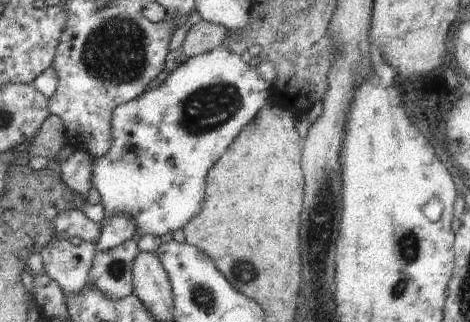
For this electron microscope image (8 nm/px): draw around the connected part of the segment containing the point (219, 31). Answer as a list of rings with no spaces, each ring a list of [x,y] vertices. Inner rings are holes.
[[[202,19],[188,31],[180,49],[190,58],[210,52],[225,41],[227,30]]]

